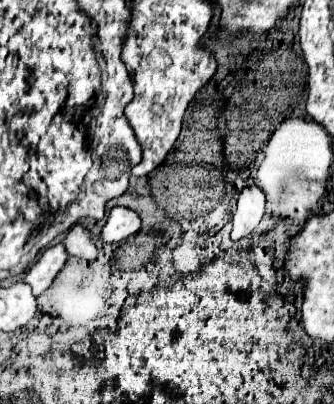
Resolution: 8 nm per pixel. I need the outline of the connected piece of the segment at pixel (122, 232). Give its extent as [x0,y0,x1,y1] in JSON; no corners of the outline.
[101,206,141,244]

